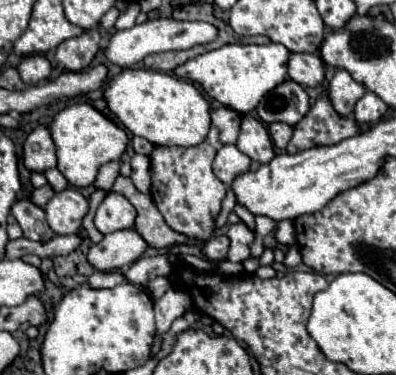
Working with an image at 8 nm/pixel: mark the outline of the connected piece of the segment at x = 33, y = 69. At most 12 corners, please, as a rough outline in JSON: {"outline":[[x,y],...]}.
{"outline":[[42,54],[18,64],[24,84],[38,84],[50,76],[50,62]]}

